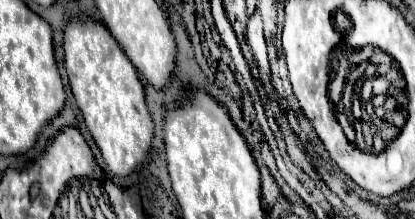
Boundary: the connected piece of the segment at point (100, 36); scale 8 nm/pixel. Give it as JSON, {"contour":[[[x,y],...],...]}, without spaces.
{"contour":[[[91,18],[67,24],[63,50],[71,90],[87,130],[99,146],[109,170],[115,176],[129,176],[147,162],[153,140],[153,120],[147,112],[143,82],[135,66],[119,48],[117,40],[111,38],[109,30]]]}

